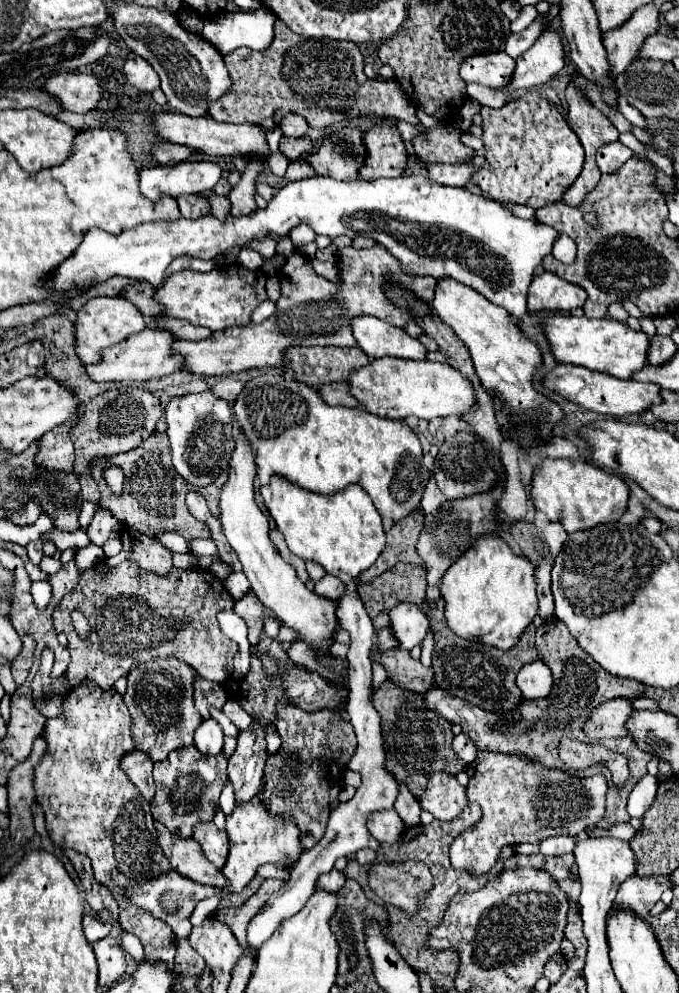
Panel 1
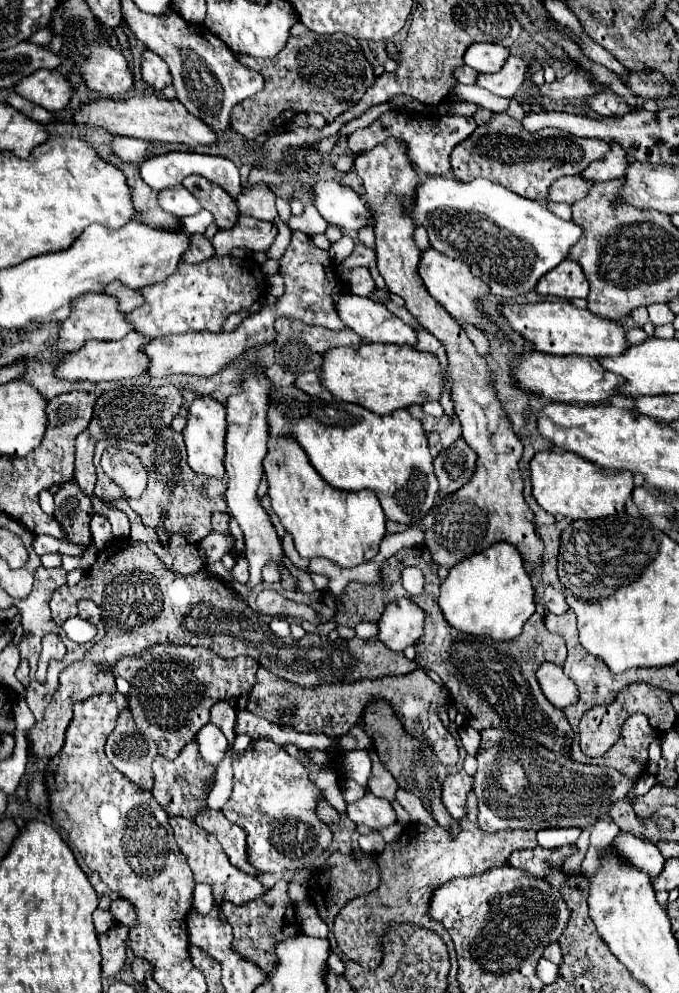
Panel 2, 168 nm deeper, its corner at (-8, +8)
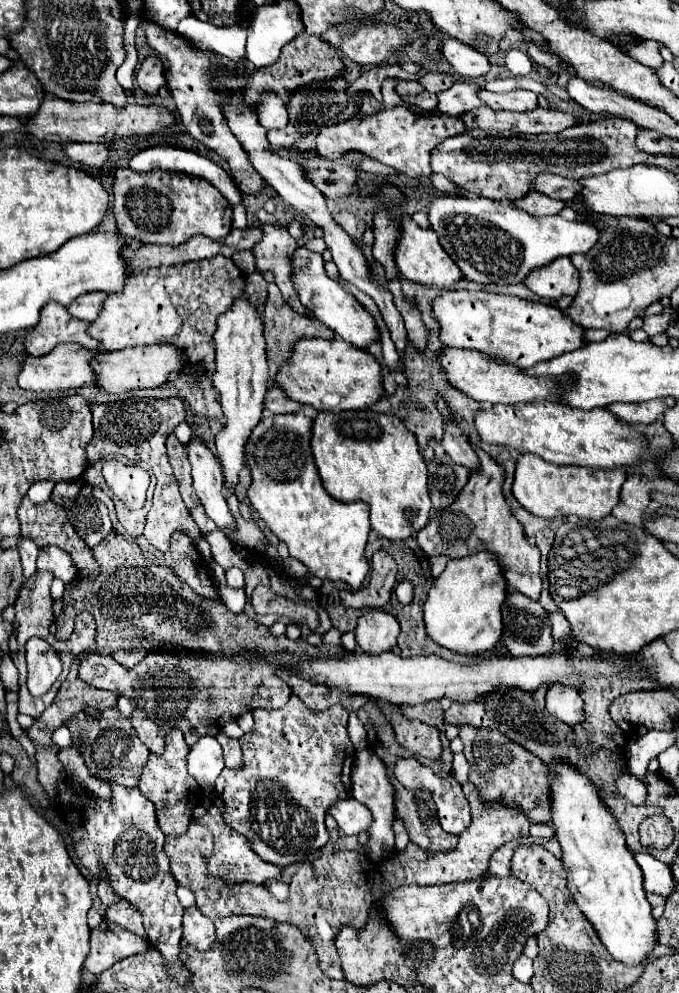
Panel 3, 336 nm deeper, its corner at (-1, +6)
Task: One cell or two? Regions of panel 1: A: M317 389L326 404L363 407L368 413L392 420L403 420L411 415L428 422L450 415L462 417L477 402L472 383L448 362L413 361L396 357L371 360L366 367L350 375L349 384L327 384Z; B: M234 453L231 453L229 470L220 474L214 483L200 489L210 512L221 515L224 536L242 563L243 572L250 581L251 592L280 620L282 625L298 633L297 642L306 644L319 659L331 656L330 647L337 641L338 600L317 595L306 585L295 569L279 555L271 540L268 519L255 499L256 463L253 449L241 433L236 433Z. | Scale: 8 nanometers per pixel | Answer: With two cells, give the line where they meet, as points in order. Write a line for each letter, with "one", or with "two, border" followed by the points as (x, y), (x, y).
A: two, border (349, 383), (349, 391), (360, 406)
B: two, border (228, 471), (227, 479), (220, 489), (218, 499), (221, 514)

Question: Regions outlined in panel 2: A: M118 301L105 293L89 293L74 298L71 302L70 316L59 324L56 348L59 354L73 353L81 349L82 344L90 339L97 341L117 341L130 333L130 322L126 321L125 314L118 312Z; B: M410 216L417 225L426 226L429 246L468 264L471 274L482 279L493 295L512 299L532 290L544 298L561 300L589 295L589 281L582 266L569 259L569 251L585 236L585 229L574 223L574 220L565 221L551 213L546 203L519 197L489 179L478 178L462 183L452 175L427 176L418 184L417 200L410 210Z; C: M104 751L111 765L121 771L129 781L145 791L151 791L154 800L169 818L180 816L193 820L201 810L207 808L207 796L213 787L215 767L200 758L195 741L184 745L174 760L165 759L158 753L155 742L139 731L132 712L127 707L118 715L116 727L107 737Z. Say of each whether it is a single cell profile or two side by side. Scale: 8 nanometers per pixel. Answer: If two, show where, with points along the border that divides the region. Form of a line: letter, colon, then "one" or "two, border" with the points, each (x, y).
A: one
B: two, border (568, 258), (566, 257), (554, 268), (550, 269), (537, 282), (534, 287), (535, 289)
C: two, border (158, 753), (153, 758), (150, 766), (153, 774), (151, 790)

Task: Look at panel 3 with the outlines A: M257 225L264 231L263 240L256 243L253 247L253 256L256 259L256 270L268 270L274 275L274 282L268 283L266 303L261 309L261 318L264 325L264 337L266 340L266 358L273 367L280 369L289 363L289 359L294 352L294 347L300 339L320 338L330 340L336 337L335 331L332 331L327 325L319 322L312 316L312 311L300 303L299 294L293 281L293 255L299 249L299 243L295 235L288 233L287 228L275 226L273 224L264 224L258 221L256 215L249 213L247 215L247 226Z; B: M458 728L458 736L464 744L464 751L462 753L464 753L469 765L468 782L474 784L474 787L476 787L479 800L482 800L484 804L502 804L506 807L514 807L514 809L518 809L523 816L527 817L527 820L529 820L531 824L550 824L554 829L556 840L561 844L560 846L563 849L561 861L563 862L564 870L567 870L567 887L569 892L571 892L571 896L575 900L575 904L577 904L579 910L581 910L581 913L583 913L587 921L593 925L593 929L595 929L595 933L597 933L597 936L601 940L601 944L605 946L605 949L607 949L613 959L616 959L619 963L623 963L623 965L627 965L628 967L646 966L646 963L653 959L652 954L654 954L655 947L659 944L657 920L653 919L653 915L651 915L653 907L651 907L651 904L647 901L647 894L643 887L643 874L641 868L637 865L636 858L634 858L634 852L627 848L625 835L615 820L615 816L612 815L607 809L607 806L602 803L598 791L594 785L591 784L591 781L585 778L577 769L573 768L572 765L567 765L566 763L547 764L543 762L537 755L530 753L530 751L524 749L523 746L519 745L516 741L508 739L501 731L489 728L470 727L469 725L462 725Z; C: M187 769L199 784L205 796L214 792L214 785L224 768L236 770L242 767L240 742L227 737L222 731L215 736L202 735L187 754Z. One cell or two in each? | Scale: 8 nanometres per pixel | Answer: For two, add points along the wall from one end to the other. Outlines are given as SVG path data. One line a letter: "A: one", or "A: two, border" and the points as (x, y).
A: two, border (274, 281), (282, 298), (296, 313), (303, 316), (311, 316)
B: two, border (548, 764), (547, 766), (557, 776), (551, 783), (549, 793), (551, 799), (550, 823)
C: two, border (215, 736), (214, 738), (220, 745), (223, 763), (226, 767)

